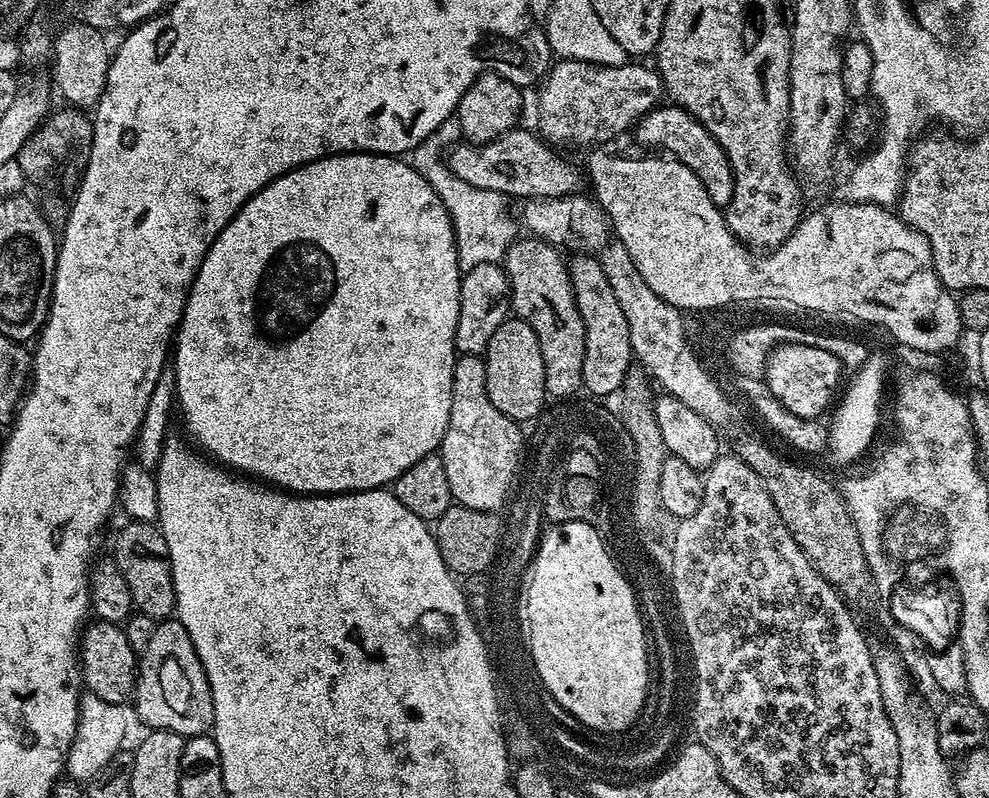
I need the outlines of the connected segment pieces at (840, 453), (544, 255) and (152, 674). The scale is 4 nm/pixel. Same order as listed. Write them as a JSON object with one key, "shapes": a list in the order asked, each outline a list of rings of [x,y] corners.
{"shapes":[[[[873,351],[851,375],[852,380],[836,410],[833,409],[832,420],[827,427],[826,457],[828,456],[834,465],[848,466],[854,463],[871,444],[880,424],[882,390],[887,370],[887,358],[882,353]]],[[[539,238],[517,239],[508,248],[507,255],[502,261],[502,267],[508,273],[512,298],[510,308],[519,319],[525,320],[538,334],[538,342],[542,346],[542,362],[546,366],[546,390],[552,398],[572,398],[584,387],[582,378],[582,362],[586,354],[586,338],[584,323],[578,314],[578,306],[574,302],[572,283],[568,277],[568,266],[565,257],[560,257],[561,249],[547,240]]],[[[169,618],[163,622],[157,623],[155,625],[155,632],[153,637],[150,638],[149,645],[146,646],[144,652],[139,653],[138,656],[138,667],[136,670],[136,691],[134,693],[134,715],[138,717],[142,722],[146,724],[151,730],[161,728],[162,730],[170,730],[171,732],[176,732],[182,737],[190,736],[202,736],[205,735],[212,727],[212,691],[208,685],[208,679],[206,674],[202,670],[202,662],[198,658],[198,654],[194,650],[194,646],[190,642],[190,634],[186,634],[186,626],[182,626],[179,619]]]]}

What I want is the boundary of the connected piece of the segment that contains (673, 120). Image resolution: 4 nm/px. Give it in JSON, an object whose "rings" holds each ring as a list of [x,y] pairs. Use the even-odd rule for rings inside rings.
{"rings":[[[657,106],[640,117],[635,129],[637,142],[661,144],[668,151],[665,153],[671,154],[675,159],[681,160],[687,168],[694,170],[702,186],[706,186],[706,194],[710,194],[717,208],[727,209],[730,198],[734,198],[734,174],[722,146],[718,146],[718,142],[706,130],[706,126],[699,124],[685,108],[664,107]]]}

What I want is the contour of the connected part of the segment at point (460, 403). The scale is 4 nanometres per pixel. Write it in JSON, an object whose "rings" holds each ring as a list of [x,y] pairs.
{"rings":[[[457,355],[456,363],[452,366],[452,401],[450,402],[450,418],[446,426],[446,434],[442,438],[438,455],[442,458],[442,466],[446,466],[446,479],[450,482],[450,490],[452,498],[455,500],[460,496],[458,501],[464,500],[467,504],[476,504],[476,508],[492,508],[492,504],[500,504],[500,496],[504,496],[504,488],[508,488],[508,479],[512,477],[512,468],[516,468],[516,448],[526,446],[522,428],[516,424],[515,420],[510,419],[506,414],[502,414],[502,410],[498,410],[498,406],[494,406],[494,402],[490,402],[490,398],[486,394],[486,366],[484,365],[483,356],[466,356]]]}

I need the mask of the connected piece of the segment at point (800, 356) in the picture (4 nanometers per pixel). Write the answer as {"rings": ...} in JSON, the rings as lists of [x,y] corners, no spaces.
{"rings":[[[777,344],[768,355],[763,379],[768,380],[767,391],[774,399],[782,404],[788,411],[802,417],[819,417],[819,412],[827,413],[830,408],[827,402],[820,400],[820,392],[824,396],[832,396],[836,392],[836,387],[840,384],[840,374],[842,374],[841,364],[834,354],[827,353],[826,350],[819,349],[818,346],[802,344]]]}

